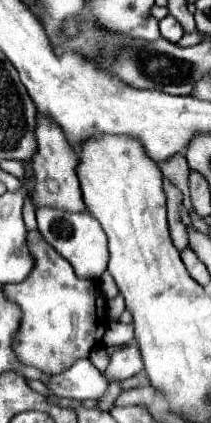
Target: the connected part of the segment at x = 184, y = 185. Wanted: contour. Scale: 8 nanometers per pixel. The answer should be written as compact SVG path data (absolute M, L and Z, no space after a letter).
M174 156L166 162L160 162L160 170L164 174L164 178L168 178L172 184L176 184L182 194L184 194L184 206L188 212L194 212L192 200L190 200L190 188L188 188L188 176L190 176L190 168L184 156Z

